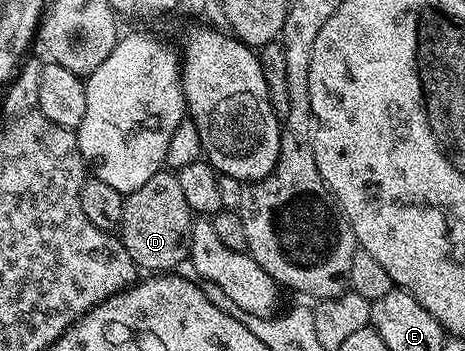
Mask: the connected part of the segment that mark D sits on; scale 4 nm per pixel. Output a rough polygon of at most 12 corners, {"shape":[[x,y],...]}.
{"shape":[[160,171],[124,196],[117,233],[136,267],[189,257],[193,214]]}

